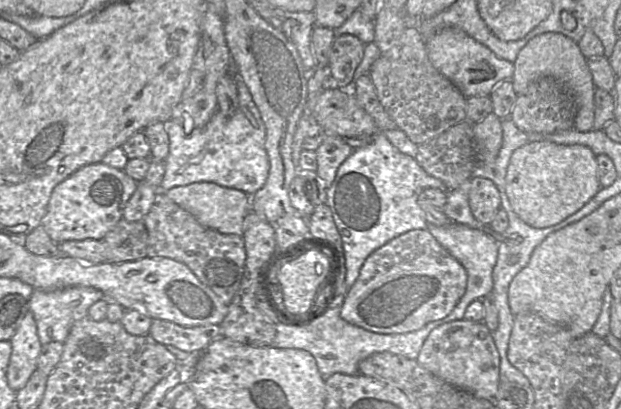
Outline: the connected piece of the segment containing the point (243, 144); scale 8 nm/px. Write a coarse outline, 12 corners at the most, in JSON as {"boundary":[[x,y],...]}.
{"boundary":[[238,72],[239,105],[185,133],[164,123],[160,192],[211,182],[252,196],[270,168],[265,126]]}

